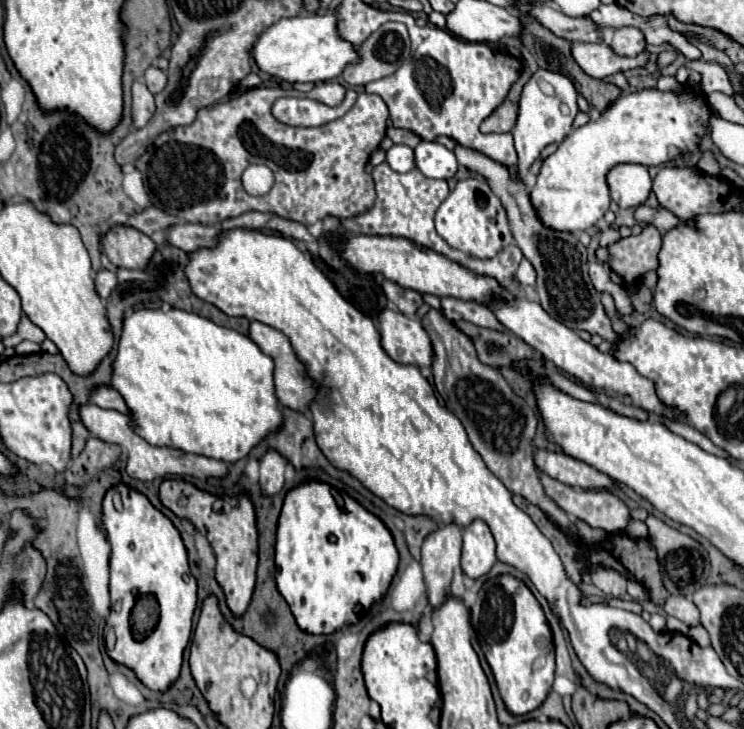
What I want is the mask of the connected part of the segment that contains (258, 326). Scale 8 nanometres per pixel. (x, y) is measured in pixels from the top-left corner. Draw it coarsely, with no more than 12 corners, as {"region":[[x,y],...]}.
{"region":[[251,321],[249,339],[275,363],[281,405],[305,411],[315,395],[289,339]]}

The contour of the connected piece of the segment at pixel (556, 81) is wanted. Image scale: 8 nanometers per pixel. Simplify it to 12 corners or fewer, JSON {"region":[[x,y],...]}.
{"region":[[535,69],[511,131],[519,177],[573,131],[571,79]]}

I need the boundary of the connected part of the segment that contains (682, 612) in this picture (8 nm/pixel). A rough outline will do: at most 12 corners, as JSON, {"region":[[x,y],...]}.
{"region":[[669,595],[663,609],[687,627],[699,625],[699,609],[681,595]]}

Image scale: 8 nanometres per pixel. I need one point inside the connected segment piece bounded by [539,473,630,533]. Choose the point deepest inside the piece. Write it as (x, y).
(602, 509)

